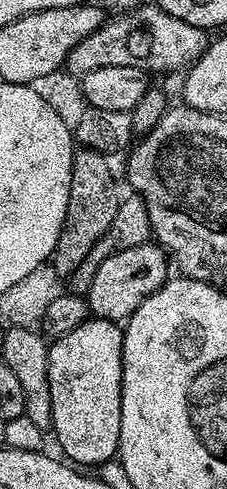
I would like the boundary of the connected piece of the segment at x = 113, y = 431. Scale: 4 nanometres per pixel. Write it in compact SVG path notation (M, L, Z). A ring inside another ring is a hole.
M99 317L87 319L80 323L80 327L76 327L76 331L68 331L68 335L53 338L49 350L48 387L52 391L52 434L75 466L101 467L117 454L120 443L122 329L115 322Z

